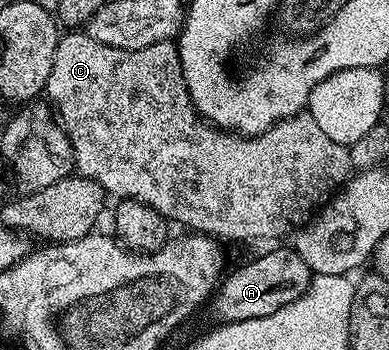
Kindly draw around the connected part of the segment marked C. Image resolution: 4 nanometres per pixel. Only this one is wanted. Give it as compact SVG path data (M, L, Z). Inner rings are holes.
M71 30L69 33L63 34L61 38L59 38L58 44L56 45L56 57L52 57L52 73L48 73L48 81L46 82L46 90L44 95L48 100L50 107L56 112L57 118L61 122L61 127L66 131L68 141L71 142L72 153L74 154L74 171L77 172L77 174L83 175L85 179L91 179L92 181L99 183L100 186L102 186L103 192L105 192L107 196L115 195L115 200L121 201L123 199L135 199L144 205L148 205L152 209L156 209L156 213L163 215L163 217L165 217L171 224L183 223L183 225L186 226L183 228L189 229L194 233L209 235L219 241L227 241L226 239L274 239L270 241L278 241L281 240L278 239L281 237L281 235L288 235L288 237L293 236L299 228L310 222L315 212L317 212L319 208L321 208L323 204L325 204L327 200L329 200L331 196L334 195L334 193L338 191L338 189L342 187L342 185L346 183L346 181L350 179L352 175L349 146L344 144L336 144L335 141L332 141L332 139L320 129L319 125L316 125L316 121L314 121L311 115L308 113L296 114L290 119L280 121L276 124L276 126L274 126L272 129L268 129L264 133L260 133L259 135L251 135L249 137L244 135L235 135L231 132L222 130L221 127L215 127L212 123L207 123L206 120L203 119L197 111L195 111L194 104L190 102L190 94L188 93L186 82L182 76L182 62L178 56L178 48L173 42L170 41L157 43L156 45L148 45L144 49L136 49L135 51L121 51L112 45L102 45L100 41L91 39L89 35L83 33L81 30Z

